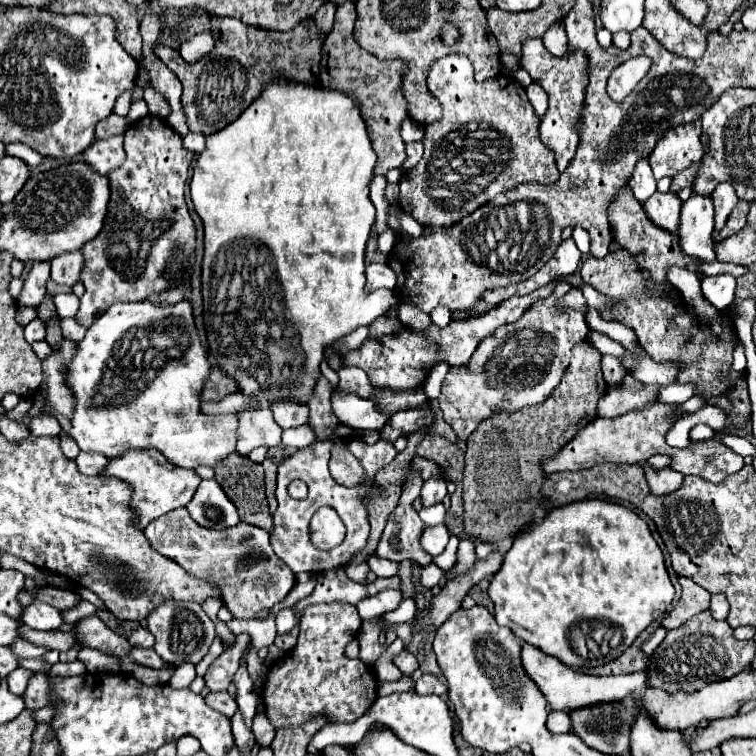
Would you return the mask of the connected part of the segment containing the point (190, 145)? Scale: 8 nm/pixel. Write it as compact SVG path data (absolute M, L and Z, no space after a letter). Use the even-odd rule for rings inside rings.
M188 133L188 135L184 137L186 149L190 149L190 151L194 151L194 153L202 153L202 151L204 151L204 141L206 141L206 137L204 137L202 133Z

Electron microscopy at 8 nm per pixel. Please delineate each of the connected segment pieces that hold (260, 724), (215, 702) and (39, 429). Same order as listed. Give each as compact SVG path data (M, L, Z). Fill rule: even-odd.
M258 711L252 719L252 733L258 741L258 745L270 745L272 737L274 737L274 731L272 731L272 725L270 721L266 719L266 715L262 711ZM272 735L272 737L270 737Z
M228 691L208 693L208 695L206 695L206 703L208 703L212 709L216 709L218 713L226 715L226 717L232 717L232 715L236 713L236 709L238 709L236 701L228 695Z
M32 417L28 423L28 429L31 435L48 435L48 437L56 437L62 429L60 423L54 417Z

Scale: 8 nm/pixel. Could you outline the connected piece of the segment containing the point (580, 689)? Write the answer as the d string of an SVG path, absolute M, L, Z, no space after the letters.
M522 643L522 667L526 675L534 681L534 685L540 689L540 693L546 697L550 709L564 711L564 709L576 709L576 707L586 707L592 703L602 703L602 701L618 701L626 697L626 693L636 691L640 687L648 687L648 673L640 671L634 675L610 675L610 677L594 677L586 673L578 673L566 665L562 665L556 657L546 655L534 645Z

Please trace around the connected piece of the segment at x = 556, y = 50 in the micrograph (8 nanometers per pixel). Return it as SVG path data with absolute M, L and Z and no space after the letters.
M562 23L550 25L550 29L542 37L542 41L544 41L546 49L556 57L562 57L568 51L568 37L566 37L566 31L564 31Z

